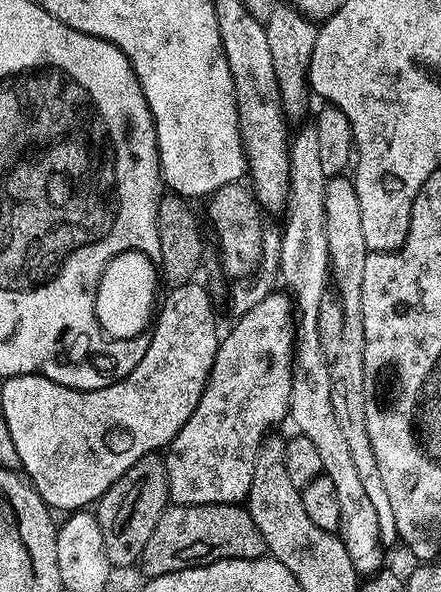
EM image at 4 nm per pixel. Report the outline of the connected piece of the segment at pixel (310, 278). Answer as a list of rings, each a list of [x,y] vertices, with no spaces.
[[[304,124],[300,131],[291,135],[288,144],[290,156],[290,184],[288,185],[288,202],[282,211],[284,226],[280,230],[280,260],[278,263],[278,275],[284,281],[283,289],[292,299],[294,307],[294,321],[296,323],[296,353],[292,356],[292,395],[290,396],[290,422],[293,422],[299,433],[306,436],[306,440],[314,443],[322,459],[324,473],[330,480],[334,480],[334,489],[338,495],[342,516],[340,517],[340,529],[338,536],[344,541],[346,552],[350,552],[350,564],[354,564],[357,575],[367,576],[377,574],[385,565],[385,547],[380,544],[378,536],[378,516],[374,513],[374,507],[364,491],[362,479],[358,477],[358,471],[348,451],[348,445],[342,427],[334,417],[334,404],[330,404],[330,365],[329,355],[322,352],[322,339],[318,337],[318,310],[322,308],[322,300],[330,286],[330,267],[328,264],[328,245],[326,244],[326,188],[329,177],[324,175],[321,169],[320,146],[317,141],[315,125]]]

